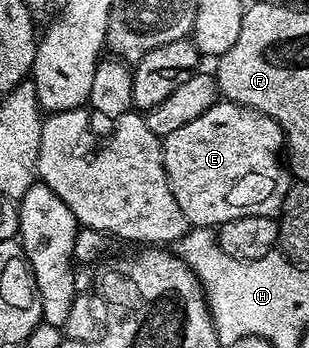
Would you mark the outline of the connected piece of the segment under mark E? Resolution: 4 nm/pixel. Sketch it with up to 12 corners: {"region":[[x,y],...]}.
{"region":[[219,100],[163,140],[190,227],[280,215],[271,116]]}

